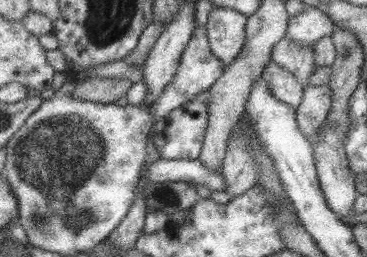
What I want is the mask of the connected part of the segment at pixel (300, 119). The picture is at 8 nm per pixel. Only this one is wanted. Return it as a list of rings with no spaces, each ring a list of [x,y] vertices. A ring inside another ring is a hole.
[[[328,85],[305,87],[301,103],[294,113],[297,126],[306,138],[314,137],[315,130],[325,121],[330,109],[330,99],[331,90]]]

